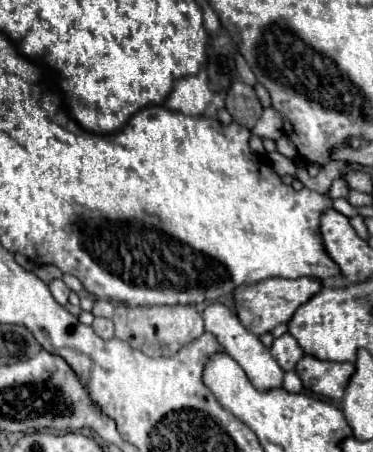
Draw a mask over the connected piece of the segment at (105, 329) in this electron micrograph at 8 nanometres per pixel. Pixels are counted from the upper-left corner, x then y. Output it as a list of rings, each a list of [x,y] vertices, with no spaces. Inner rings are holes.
[[[94,318],[92,330],[94,330],[100,338],[104,338],[104,340],[114,338],[114,324],[112,324],[110,318]]]

